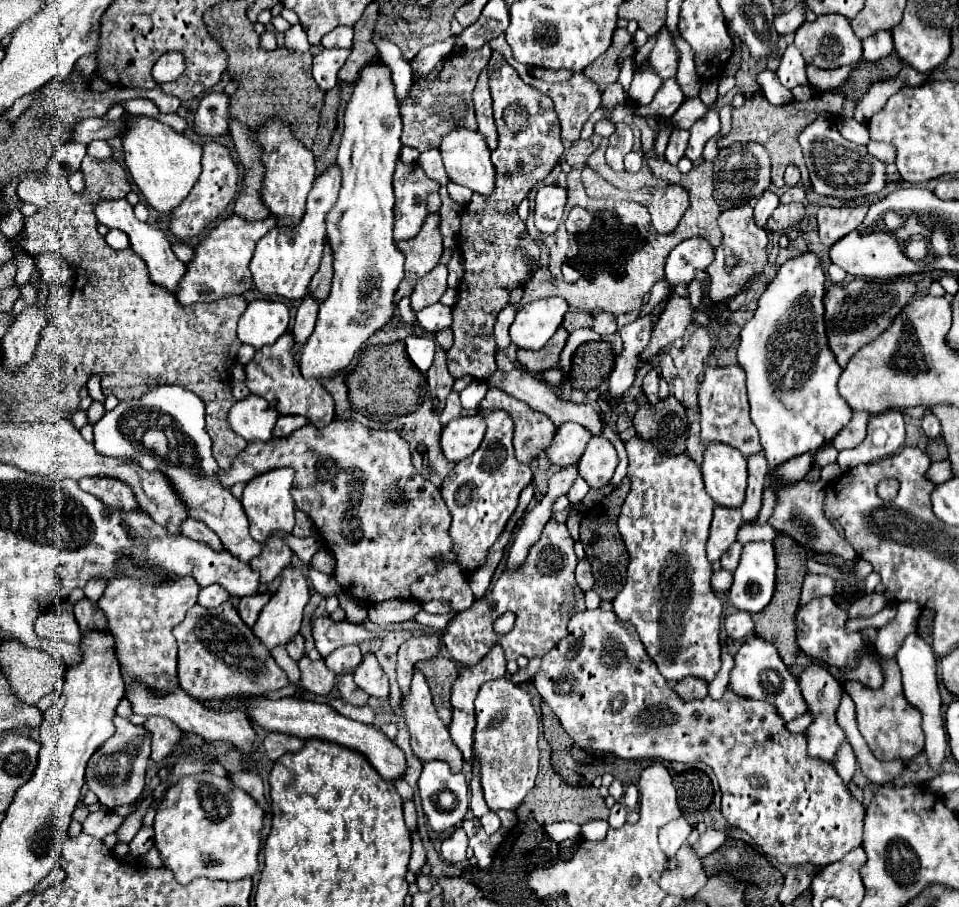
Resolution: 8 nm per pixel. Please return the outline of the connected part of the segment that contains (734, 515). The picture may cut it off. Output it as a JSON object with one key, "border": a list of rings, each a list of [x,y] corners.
{"border":[[[715,507],[713,523],[711,523],[711,535],[707,541],[707,559],[715,563],[721,559],[721,555],[735,543],[737,529],[743,523],[739,509],[727,509],[727,507]]]}

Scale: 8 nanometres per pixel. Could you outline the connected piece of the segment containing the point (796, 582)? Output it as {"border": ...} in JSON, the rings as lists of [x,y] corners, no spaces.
{"border":[[[779,533],[775,543],[775,553],[777,553],[777,587],[775,587],[775,595],[771,599],[771,603],[753,615],[753,623],[755,623],[755,633],[773,643],[783,659],[783,663],[791,669],[797,661],[797,653],[799,653],[799,645],[795,641],[795,611],[799,607],[799,593],[801,593],[801,585],[803,585],[803,577],[807,573],[805,561],[807,561],[807,551],[791,537]]]}

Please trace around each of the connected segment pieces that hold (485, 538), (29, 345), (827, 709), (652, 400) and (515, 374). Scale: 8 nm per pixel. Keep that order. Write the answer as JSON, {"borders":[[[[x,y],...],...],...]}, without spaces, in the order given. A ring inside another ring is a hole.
{"borders":[[[[487,411],[483,413],[483,417],[487,423],[483,443],[471,457],[455,463],[453,471],[441,485],[441,495],[453,517],[449,527],[453,547],[451,555],[445,555],[445,559],[435,559],[435,563],[459,563],[461,571],[465,571],[465,577],[469,575],[469,571],[475,571],[483,565],[487,551],[491,549],[495,539],[499,539],[507,519],[515,511],[519,493],[531,483],[533,477],[529,465],[523,465],[515,459],[511,443],[513,421],[509,419],[509,415],[505,411]]],[[[25,283],[21,287],[21,299],[27,305],[19,315],[15,315],[1,339],[5,355],[3,365],[11,371],[17,371],[31,361],[39,341],[39,331],[47,325],[47,305],[39,301],[39,289],[33,283]]],[[[811,665],[809,669],[805,669],[801,673],[801,679],[799,679],[799,689],[801,689],[801,695],[809,707],[809,713],[813,717],[811,725],[807,727],[805,731],[805,737],[807,737],[807,745],[809,745],[809,755],[811,757],[817,757],[817,759],[823,759],[827,763],[835,763],[837,759],[837,751],[841,747],[843,741],[847,741],[847,735],[845,731],[837,725],[837,707],[841,703],[841,687],[837,683],[837,679],[821,665]]],[[[651,369],[645,377],[643,377],[643,393],[649,399],[649,405],[655,405],[659,401],[659,375],[655,369]]],[[[513,367],[511,371],[501,371],[501,369],[497,369],[491,377],[487,377],[485,383],[487,383],[487,387],[503,389],[507,395],[525,401],[525,403],[527,403],[529,407],[533,407],[535,411],[547,413],[555,425],[563,425],[565,421],[575,421],[575,423],[587,427],[589,431],[593,431],[593,435],[603,435],[601,413],[599,413],[595,407],[585,405],[585,403],[579,403],[579,405],[577,405],[577,403],[571,403],[571,401],[561,401],[561,399],[557,399],[557,395],[551,391],[551,387],[549,387],[545,381],[533,377],[531,373],[527,373],[527,371],[523,371],[523,369],[517,369],[517,367]]]]}

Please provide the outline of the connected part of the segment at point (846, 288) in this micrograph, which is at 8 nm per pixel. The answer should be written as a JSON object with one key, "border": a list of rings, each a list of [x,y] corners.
{"border":[[[855,279],[851,283],[839,283],[831,285],[825,293],[823,305],[825,305],[825,325],[827,325],[827,341],[829,347],[841,367],[849,363],[849,359],[859,351],[859,347],[875,341],[889,325],[895,315],[911,301],[911,297],[917,293],[917,285],[907,279],[895,279],[895,281],[865,281]]]}

